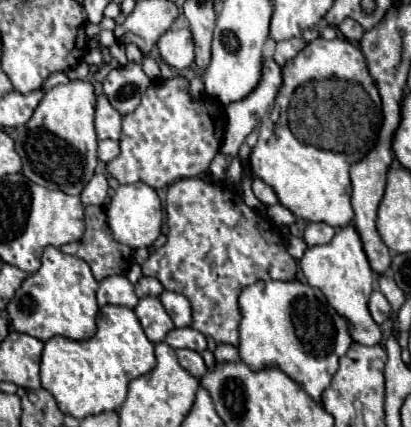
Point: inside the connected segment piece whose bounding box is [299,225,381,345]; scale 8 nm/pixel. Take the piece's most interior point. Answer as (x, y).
(340, 269)

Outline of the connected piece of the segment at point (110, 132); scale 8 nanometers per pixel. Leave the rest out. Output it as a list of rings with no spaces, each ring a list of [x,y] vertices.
[[[97,95],[95,131],[99,139],[119,139],[121,133],[121,113],[109,103],[105,95]]]

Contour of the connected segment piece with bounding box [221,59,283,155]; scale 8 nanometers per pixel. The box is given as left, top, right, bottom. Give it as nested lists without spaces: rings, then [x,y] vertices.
[[[273,59],[263,61],[261,81],[257,87],[243,99],[233,101],[225,107],[227,131],[221,145],[223,155],[237,155],[245,137],[257,127],[259,119],[265,117],[283,85],[281,67]]]

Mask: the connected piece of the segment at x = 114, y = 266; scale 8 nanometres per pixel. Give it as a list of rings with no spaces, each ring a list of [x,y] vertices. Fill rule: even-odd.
[[[97,205],[85,207],[85,227],[85,235],[79,241],[63,245],[61,251],[87,261],[97,281],[109,275],[125,275],[133,261],[133,249],[119,245],[107,233],[105,209]]]

